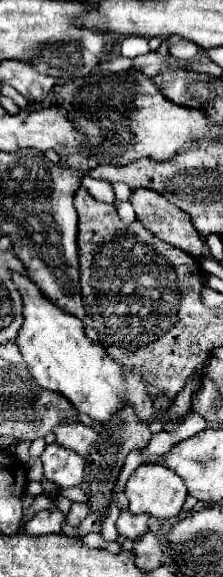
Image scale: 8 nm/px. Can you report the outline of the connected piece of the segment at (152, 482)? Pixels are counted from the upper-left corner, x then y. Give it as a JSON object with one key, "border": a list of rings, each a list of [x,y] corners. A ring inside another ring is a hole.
{"border":[[[139,465],[127,481],[131,513],[147,513],[169,519],[181,513],[187,499],[187,487],[177,473],[163,465]]]}

